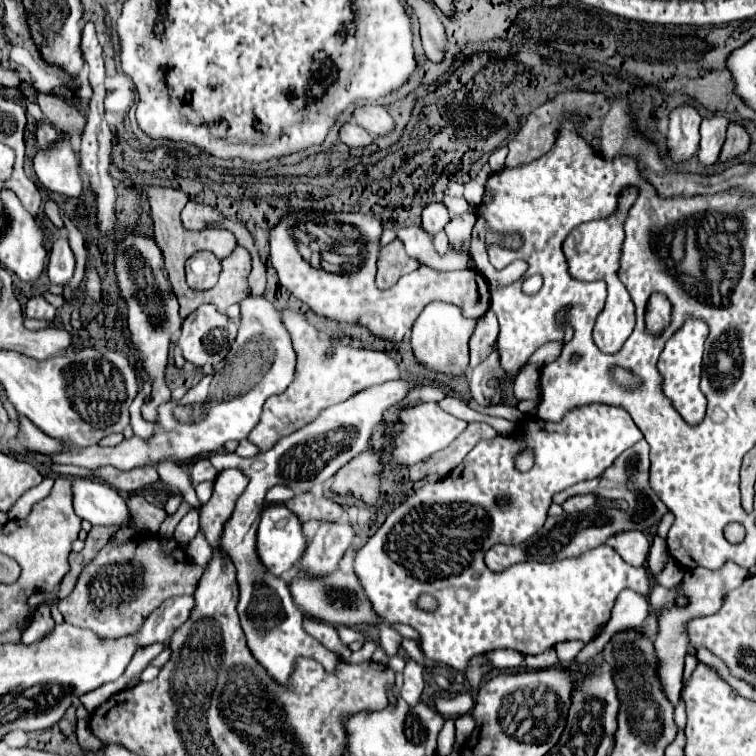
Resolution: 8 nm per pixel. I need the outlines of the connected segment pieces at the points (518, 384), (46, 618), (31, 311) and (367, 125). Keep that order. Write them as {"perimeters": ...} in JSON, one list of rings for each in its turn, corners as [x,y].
{"perimeters":[[[[525,364],[513,384],[515,398],[517,400],[537,400],[539,398],[539,382],[541,382],[539,366]]],[[[39,606],[39,610],[33,612],[31,616],[31,622],[27,624],[27,630],[23,632],[21,636],[21,642],[23,644],[33,644],[33,642],[39,642],[43,640],[45,636],[49,636],[55,628],[55,622],[51,618],[51,612],[49,612],[49,606]]],[[[37,294],[37,296],[29,298],[25,316],[27,318],[47,318],[47,320],[53,320],[55,318],[55,306],[51,306],[41,294]]],[[[363,104],[353,110],[353,122],[363,126],[371,136],[385,136],[393,130],[393,118],[381,104]]]]}

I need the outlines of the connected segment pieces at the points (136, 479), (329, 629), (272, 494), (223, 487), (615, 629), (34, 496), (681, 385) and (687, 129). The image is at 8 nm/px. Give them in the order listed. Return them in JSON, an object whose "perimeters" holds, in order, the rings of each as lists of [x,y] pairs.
{"perimeters":[[[[151,466],[149,468],[135,468],[135,470],[129,470],[129,472],[119,472],[115,468],[99,468],[97,472],[91,472],[91,470],[83,467],[77,468],[83,470],[83,476],[81,477],[107,482],[115,490],[123,490],[123,492],[137,492],[137,490],[149,488],[155,482],[159,482],[159,474]]],[[[305,618],[303,626],[305,626],[305,630],[307,630],[313,638],[317,638],[325,648],[329,648],[331,652],[335,652],[343,662],[349,662],[349,658],[351,658],[353,652],[349,650],[347,644],[341,642],[337,630],[335,630],[331,624],[325,624],[325,622],[313,622],[311,618]]],[[[275,486],[273,490],[267,492],[267,502],[285,502],[287,498],[291,498],[291,490],[289,490],[289,496],[287,496],[287,486]]],[[[225,470],[215,480],[215,490],[211,500],[199,510],[201,530],[211,544],[217,544],[223,530],[223,522],[231,516],[235,500],[245,490],[247,478],[239,470]]],[[[623,590],[615,602],[615,610],[611,612],[611,622],[605,626],[601,636],[597,636],[593,642],[589,642],[579,654],[575,661],[579,664],[595,658],[603,652],[603,646],[611,642],[611,638],[625,630],[639,630],[643,626],[643,620],[649,614],[649,600],[641,594],[635,594],[633,590]]],[[[45,478],[39,486],[27,490],[27,492],[13,504],[13,508],[9,510],[9,518],[25,518],[25,516],[29,514],[31,506],[33,506],[35,502],[43,500],[43,498],[51,492],[51,488],[53,488],[53,478]]],[[[687,320],[679,332],[667,342],[665,352],[657,364],[659,374],[663,378],[663,394],[671,398],[675,410],[682,416],[689,426],[697,426],[705,416],[705,396],[699,390],[699,374],[701,374],[701,356],[703,356],[703,342],[707,338],[707,324],[699,320]]],[[[677,106],[669,114],[667,146],[675,162],[691,158],[699,148],[699,124],[701,116],[695,106]]]]}

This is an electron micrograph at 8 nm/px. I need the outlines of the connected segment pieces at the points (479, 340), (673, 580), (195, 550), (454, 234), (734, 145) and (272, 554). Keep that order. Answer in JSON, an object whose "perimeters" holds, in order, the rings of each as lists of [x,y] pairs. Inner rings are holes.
{"perimeters":[[[[489,310],[485,316],[479,318],[477,328],[471,336],[471,362],[469,368],[473,370],[479,362],[483,362],[487,358],[487,354],[491,354],[493,344],[497,340],[497,332],[499,332],[499,324],[495,314]]],[[[669,556],[669,562],[667,562],[667,566],[663,568],[663,572],[655,578],[659,584],[663,584],[663,586],[675,586],[677,582],[681,582],[683,580],[683,574],[685,574],[685,568],[681,566],[677,566],[677,562],[673,562],[673,558]]],[[[199,530],[197,536],[187,544],[187,556],[189,556],[195,564],[201,564],[201,566],[209,564],[211,558],[213,558],[213,554],[215,554],[215,546],[211,546],[211,544],[205,540],[205,536],[203,536],[201,530]]],[[[467,212],[467,214],[461,214],[461,216],[451,216],[451,220],[449,220],[449,224],[445,226],[444,230],[453,252],[465,254],[463,243],[467,236],[471,236],[473,226],[475,226],[475,212]]],[[[731,122],[719,160],[725,162],[725,160],[729,160],[729,158],[735,158],[735,156],[743,154],[743,152],[749,148],[749,140],[751,140],[751,138],[749,138],[745,126],[739,124],[739,122]]],[[[269,504],[263,510],[257,532],[259,558],[263,560],[267,570],[271,570],[277,576],[287,576],[293,570],[293,566],[301,560],[305,548],[307,548],[307,538],[301,530],[301,520],[297,518],[297,514],[293,514],[285,504]]]]}

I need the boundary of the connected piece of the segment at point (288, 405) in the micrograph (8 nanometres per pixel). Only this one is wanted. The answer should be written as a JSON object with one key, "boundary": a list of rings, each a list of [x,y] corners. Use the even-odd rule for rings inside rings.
{"boundary":[[[319,334],[317,336],[291,336],[291,340],[297,352],[297,378],[283,394],[271,396],[265,402],[261,420],[249,434],[249,440],[255,446],[259,446],[261,452],[273,448],[273,444],[279,438],[289,436],[295,430],[309,424],[327,406],[345,402],[349,396],[357,394],[359,390],[399,378],[397,364],[385,352],[341,346],[341,344],[333,346],[329,344],[329,340],[321,340]]]}

